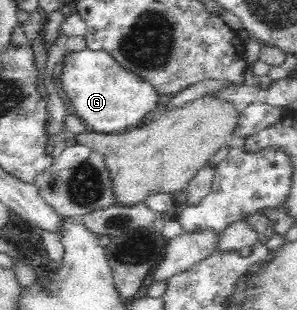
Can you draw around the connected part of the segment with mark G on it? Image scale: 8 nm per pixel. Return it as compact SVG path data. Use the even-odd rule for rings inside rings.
M85 48L81 52L69 52L63 55L63 73L59 79L59 91L66 96L70 110L77 117L85 121L88 132L97 132L101 134L122 133L140 126L146 121L151 113L161 108L161 93L139 74L130 72L105 51L94 51Z

